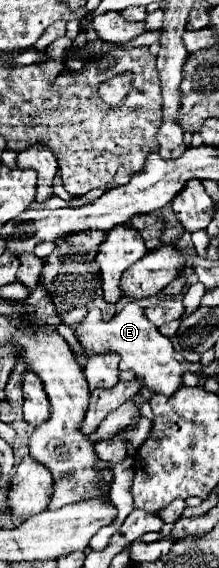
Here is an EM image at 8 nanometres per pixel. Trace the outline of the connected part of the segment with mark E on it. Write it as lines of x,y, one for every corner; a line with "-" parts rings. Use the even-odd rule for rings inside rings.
129,302
121,312
117,312
111,320
103,320
99,310
91,310
83,322
79,324
79,328
75,328
75,336
81,344
83,356
97,356
97,354
107,354
107,352
115,352
121,356
121,370
133,370
137,374
137,378
141,378
145,382
145,386
153,388
159,394
171,396
177,392
177,388
183,386
181,382
181,374
183,370
189,372
199,372
201,364
195,362
185,362
183,354
179,350
173,348
171,340
167,336
163,336
143,314
143,308
135,302

